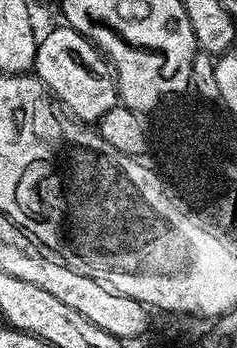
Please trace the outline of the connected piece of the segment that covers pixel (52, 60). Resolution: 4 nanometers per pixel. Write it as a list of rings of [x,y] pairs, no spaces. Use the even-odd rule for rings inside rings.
[[[68,26],[60,27],[51,29],[46,36],[44,33],[38,39],[33,72],[74,120],[100,122],[107,110],[118,107],[119,104],[113,70],[101,51],[83,34]]]

